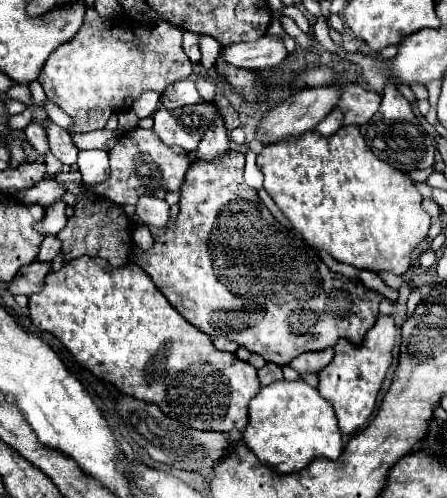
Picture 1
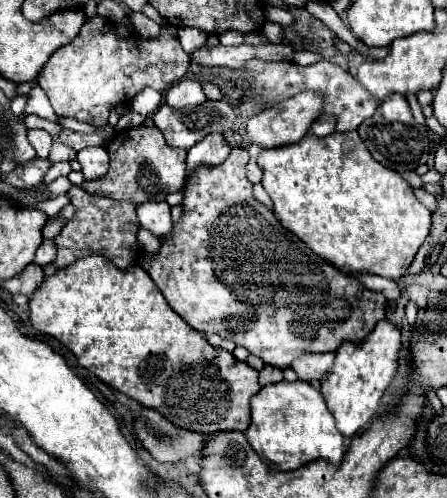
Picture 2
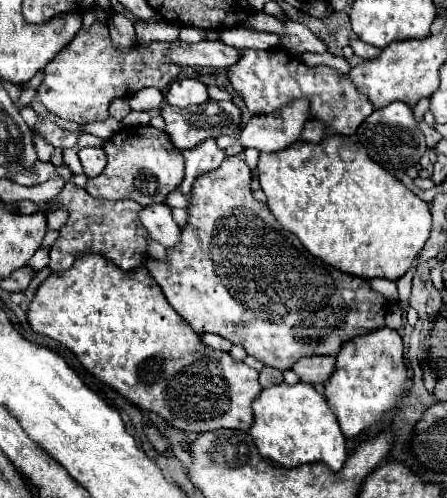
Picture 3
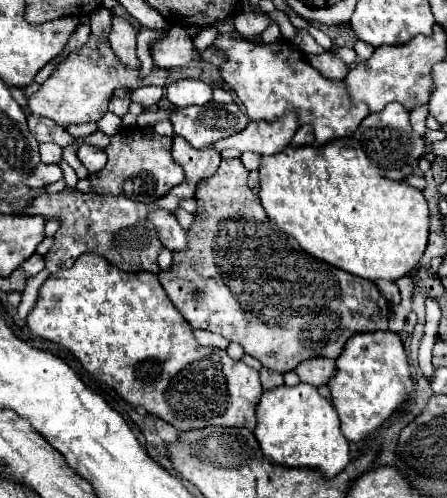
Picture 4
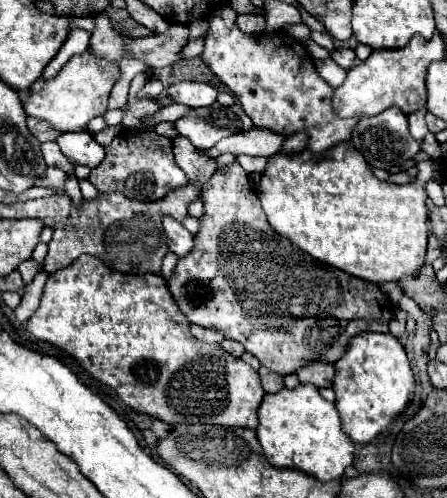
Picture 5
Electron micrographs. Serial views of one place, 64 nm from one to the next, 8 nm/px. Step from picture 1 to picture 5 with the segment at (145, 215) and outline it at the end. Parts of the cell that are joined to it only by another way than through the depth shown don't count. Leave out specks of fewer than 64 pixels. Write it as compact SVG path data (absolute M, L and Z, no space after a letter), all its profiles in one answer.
M164 216L162 218L162 228L166 232L166 238L168 238L168 248L170 252L174 252L176 256L186 256L190 250L192 250L192 244L194 244L194 236L174 218L170 216Z

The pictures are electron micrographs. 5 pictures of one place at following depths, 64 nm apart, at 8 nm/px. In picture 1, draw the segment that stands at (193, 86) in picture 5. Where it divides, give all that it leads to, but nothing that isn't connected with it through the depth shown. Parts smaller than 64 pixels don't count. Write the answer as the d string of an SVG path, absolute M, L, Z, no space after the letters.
M184 80L184 82L176 82L176 84L170 84L168 88L164 88L164 92L160 94L160 102L166 110L174 110L174 108L182 108L188 104L202 104L204 100L198 94L194 82Z

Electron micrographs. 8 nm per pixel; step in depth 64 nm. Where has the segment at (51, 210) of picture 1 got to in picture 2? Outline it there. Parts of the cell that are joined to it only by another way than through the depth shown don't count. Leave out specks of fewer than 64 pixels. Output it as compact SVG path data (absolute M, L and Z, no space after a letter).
M50 218L50 220L42 226L42 236L44 236L46 240L52 240L52 238L62 230L62 226L64 226L64 220L62 220L62 218Z

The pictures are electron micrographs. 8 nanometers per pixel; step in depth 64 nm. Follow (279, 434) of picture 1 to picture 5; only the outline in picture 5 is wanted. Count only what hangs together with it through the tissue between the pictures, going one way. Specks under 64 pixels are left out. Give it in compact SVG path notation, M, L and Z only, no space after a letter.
M298 384L296 388L282 388L276 394L264 394L262 404L258 406L258 420L260 424L256 428L256 436L262 444L264 456L276 468L296 468L322 482L328 482L328 480L342 478L354 462L354 444L340 428L340 416L336 406L324 400L314 384Z

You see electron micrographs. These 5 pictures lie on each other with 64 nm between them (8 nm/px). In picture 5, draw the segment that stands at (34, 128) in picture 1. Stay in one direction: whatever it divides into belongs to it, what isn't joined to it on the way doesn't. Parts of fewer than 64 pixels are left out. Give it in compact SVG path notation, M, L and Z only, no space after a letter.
M56 142L42 144L42 156L44 156L46 166L58 166L64 172L72 172L74 170L74 166L68 162L68 158L62 154L62 150L60 150L60 146Z

